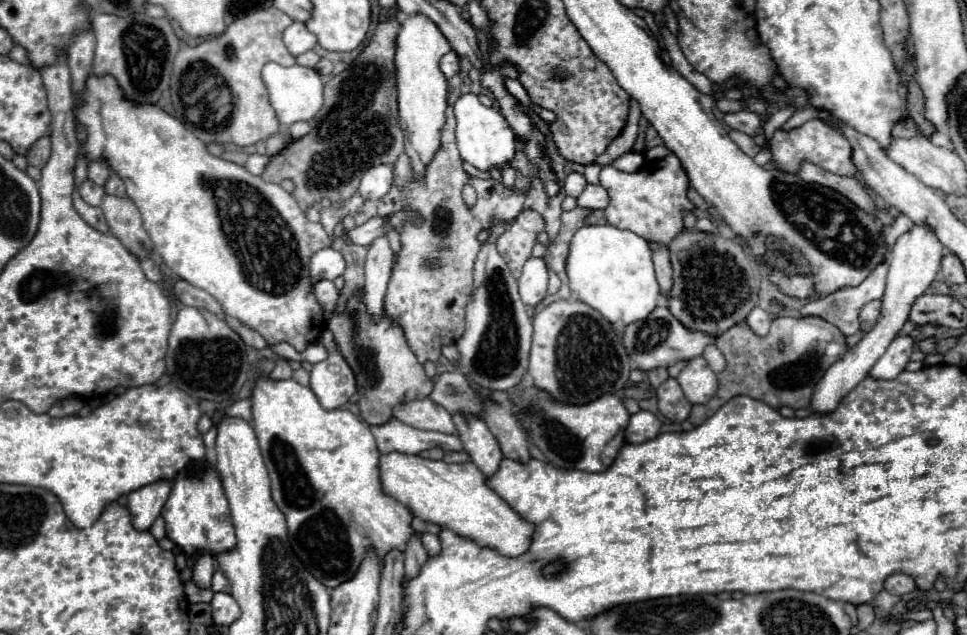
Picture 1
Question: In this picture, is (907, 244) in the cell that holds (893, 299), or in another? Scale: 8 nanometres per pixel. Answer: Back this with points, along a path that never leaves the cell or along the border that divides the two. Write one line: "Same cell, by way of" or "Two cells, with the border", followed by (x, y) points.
Same cell, by way of (900, 272)

